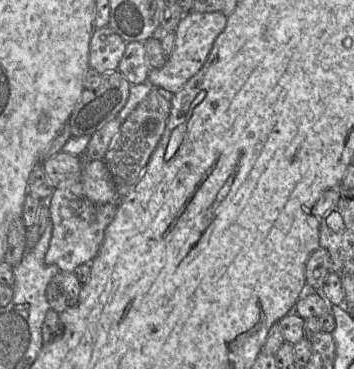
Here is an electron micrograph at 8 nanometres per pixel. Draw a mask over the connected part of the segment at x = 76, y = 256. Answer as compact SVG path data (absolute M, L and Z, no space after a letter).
M73 181L55 188L49 199L53 231L44 261L57 265L61 271L73 272L76 267L90 263L97 255L104 240L105 230L114 219L118 203L99 204L85 194L81 181Z

